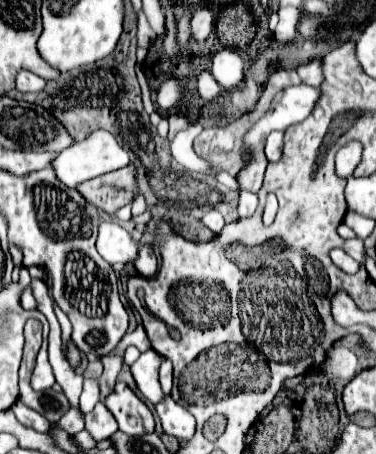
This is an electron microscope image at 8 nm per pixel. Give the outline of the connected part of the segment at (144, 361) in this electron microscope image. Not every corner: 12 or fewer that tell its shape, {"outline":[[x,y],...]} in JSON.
{"outline":[[149,348],[131,366],[139,392],[153,404],[165,400],[159,356]]}

